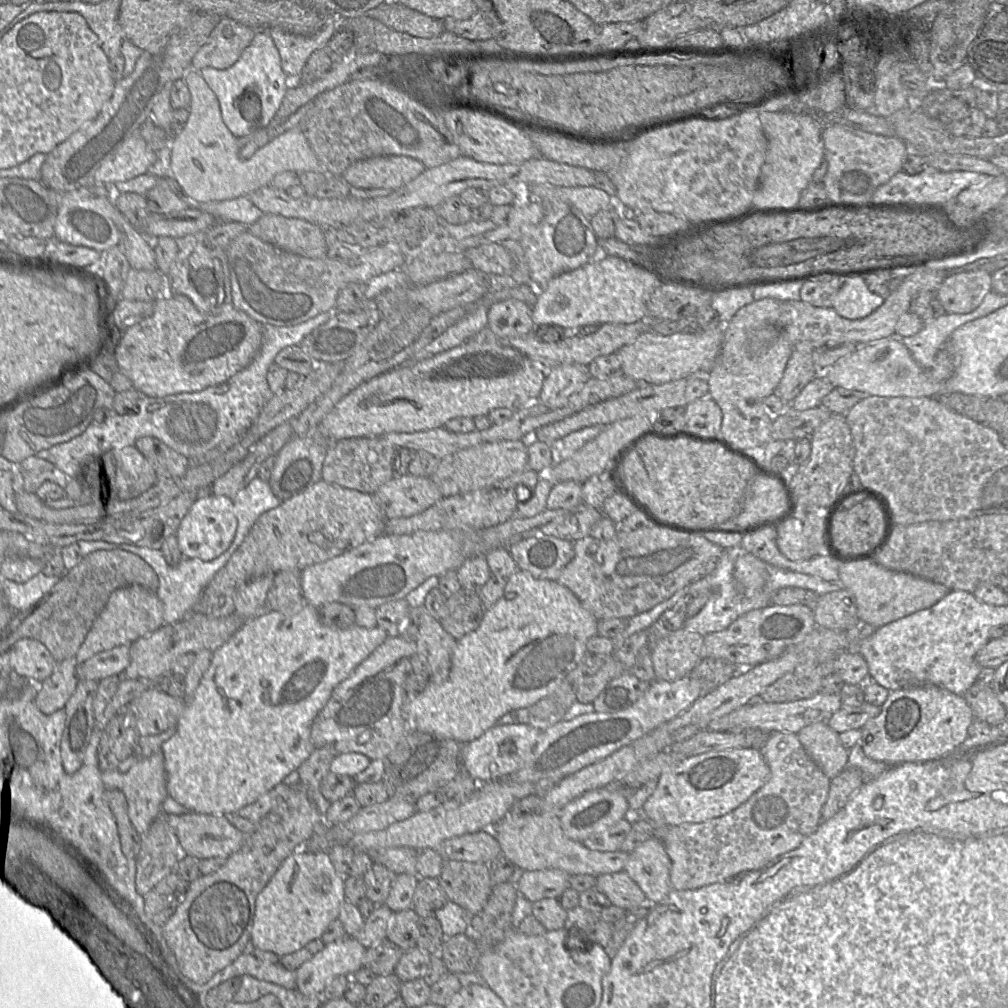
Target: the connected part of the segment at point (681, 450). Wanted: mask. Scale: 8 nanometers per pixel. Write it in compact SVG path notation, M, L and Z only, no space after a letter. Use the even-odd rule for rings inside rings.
M687 438L644 439L623 461L622 478L628 489L660 519L694 528L747 529L769 523L783 514L790 503L774 477L759 472L746 459L728 452L717 443L703 443Z

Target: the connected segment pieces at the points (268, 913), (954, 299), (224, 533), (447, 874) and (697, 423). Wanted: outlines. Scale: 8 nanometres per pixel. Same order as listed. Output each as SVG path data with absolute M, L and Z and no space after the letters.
M301 849L289 855L256 899L250 940L256 949L278 957L295 953L321 936L328 925L338 918L344 895L344 878L335 870L327 851Z
M984 270L951 274L935 293L946 313L966 314L975 310L991 292L991 276Z
M209 495L195 500L175 533L179 548L186 558L211 561L219 557L231 544L237 528L232 499Z
M444 860L438 877L449 901L481 914L493 889L487 863Z
M709 396L698 399L686 407L686 425L684 430L703 436L720 434L722 411Z

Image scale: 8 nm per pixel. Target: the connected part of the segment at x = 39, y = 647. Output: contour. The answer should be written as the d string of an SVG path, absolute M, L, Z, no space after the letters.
M32 638L18 640L7 653L13 672L36 684L49 677L56 666L46 646Z

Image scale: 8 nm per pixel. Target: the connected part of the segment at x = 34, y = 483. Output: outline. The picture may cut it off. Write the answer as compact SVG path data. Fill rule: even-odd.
M30 456L20 464L20 470L24 479L24 491L33 492L45 481L50 481L61 488L67 487L68 477L50 462Z

